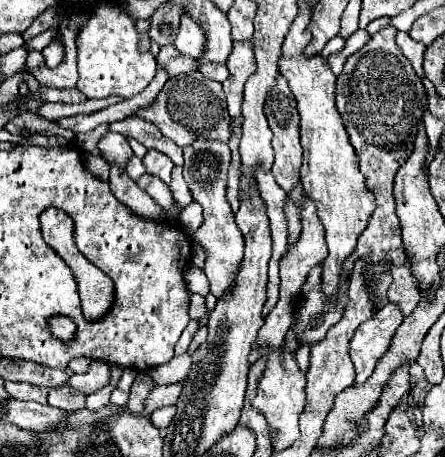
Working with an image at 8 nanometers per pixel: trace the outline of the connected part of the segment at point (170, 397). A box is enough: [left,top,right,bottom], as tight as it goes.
[139,381,183,417]

